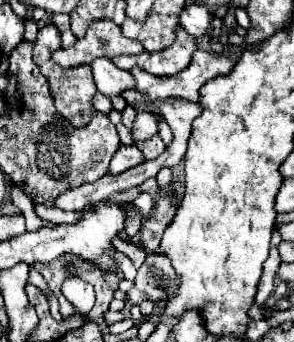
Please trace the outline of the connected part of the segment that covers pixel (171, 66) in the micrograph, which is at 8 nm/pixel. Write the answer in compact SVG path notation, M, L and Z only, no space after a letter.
M176 28L176 42L160 52L142 52L138 56L118 56L112 58L112 62L118 68L132 70L142 68L154 76L174 76L176 72L182 72L192 62L192 52L196 52L196 38L188 36L184 28Z

